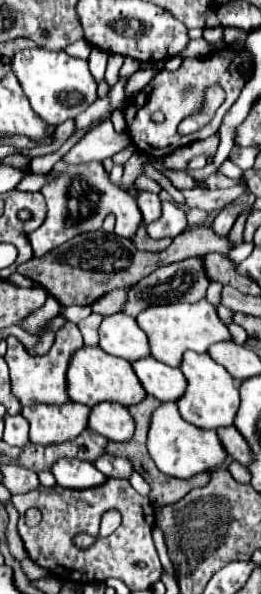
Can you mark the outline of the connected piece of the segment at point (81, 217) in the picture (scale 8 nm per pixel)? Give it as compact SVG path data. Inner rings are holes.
M57 162L53 166L55 172L61 172L61 176L43 186L41 194L47 200L47 220L43 222L41 228L37 228L35 232L29 234L29 242L33 246L35 256L43 256L49 250L61 246L63 242L71 240L73 236L81 234L81 232L93 232L99 230L105 216L109 212L113 212L117 216L117 224L115 224L115 234L119 234L121 238L133 238L133 234L137 234L139 226L143 224L141 218L141 210L137 210L137 202L133 202L133 196L129 196L125 190L121 190L121 186L111 184L111 180L107 178L103 164L99 162L91 162L91 164L79 164L79 166L71 166L71 164L63 164Z

